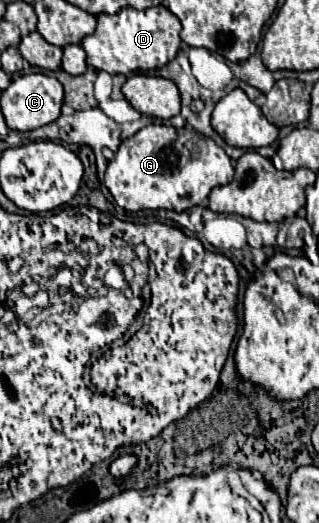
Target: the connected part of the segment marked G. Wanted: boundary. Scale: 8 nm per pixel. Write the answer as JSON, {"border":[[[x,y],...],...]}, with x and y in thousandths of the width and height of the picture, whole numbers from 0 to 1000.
{"border":[[[467,237],[379,272],[329,329],[329,356],[392,402],[549,402],[580,405],[649,382],[674,356],[730,344],[730,314],[693,279],[599,245]]]}

